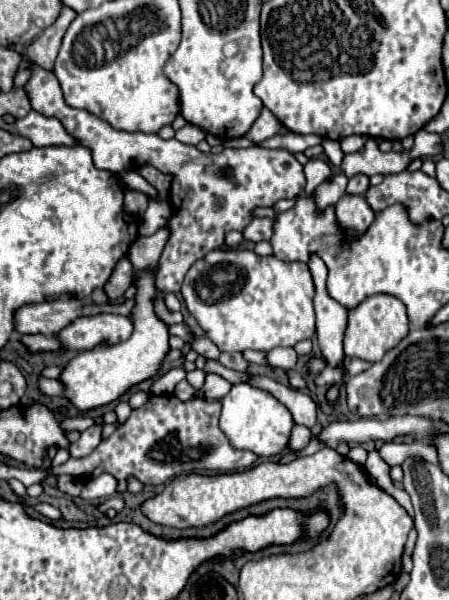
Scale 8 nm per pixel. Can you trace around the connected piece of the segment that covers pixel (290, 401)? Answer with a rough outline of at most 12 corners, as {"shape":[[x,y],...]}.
{"shape":[[252,375],[266,389],[290,409],[294,423],[314,427],[316,403],[306,393]]}

